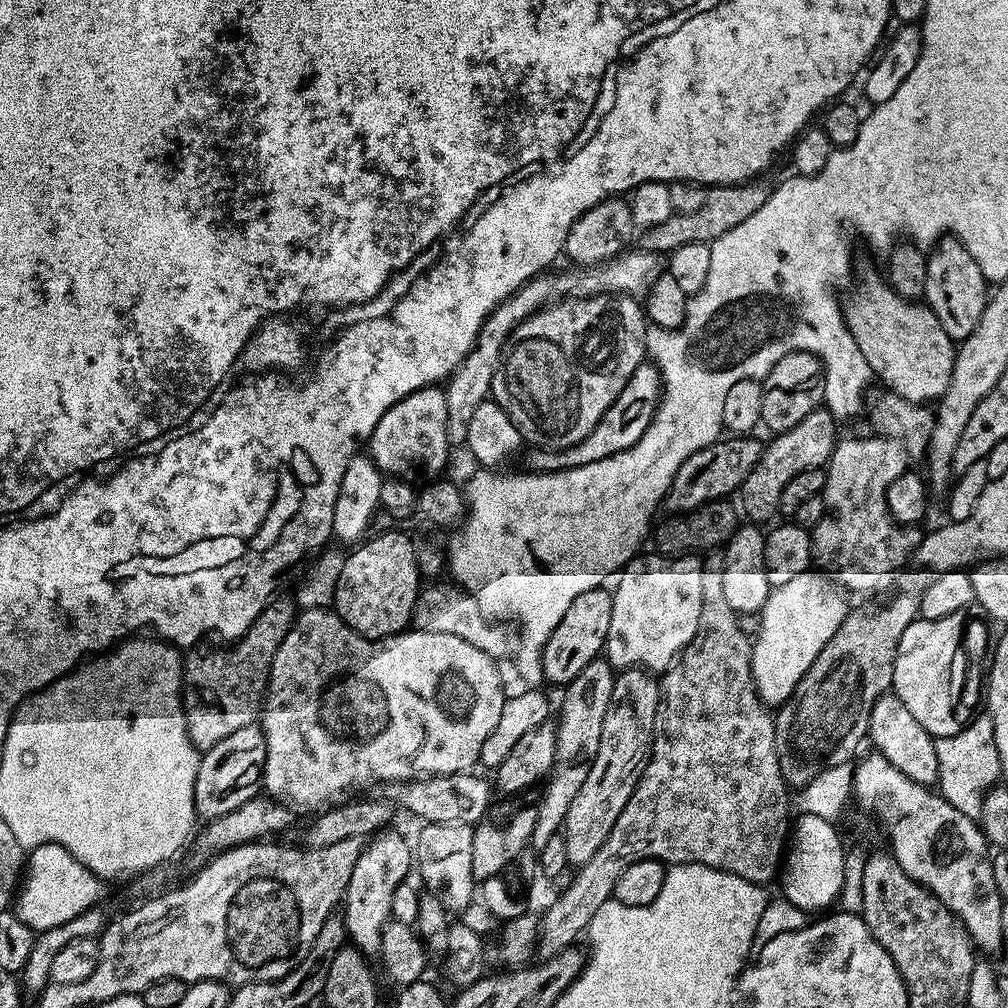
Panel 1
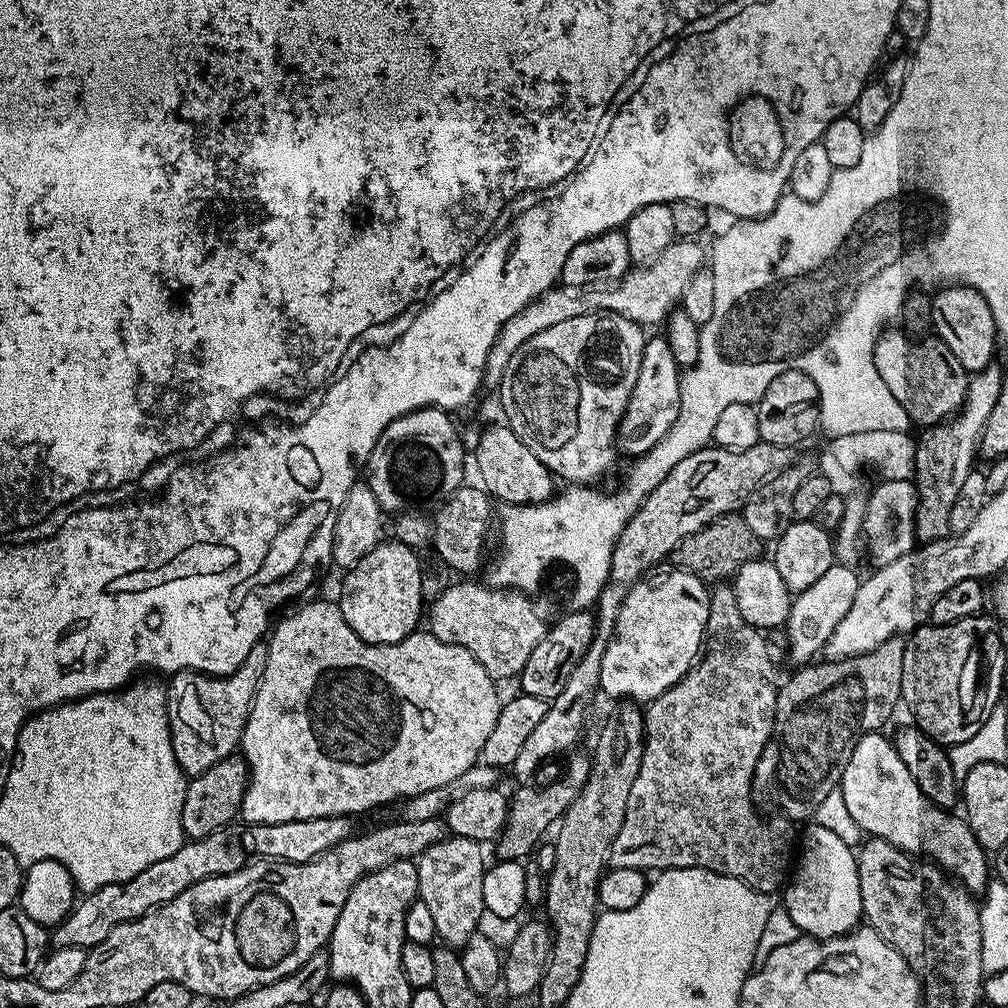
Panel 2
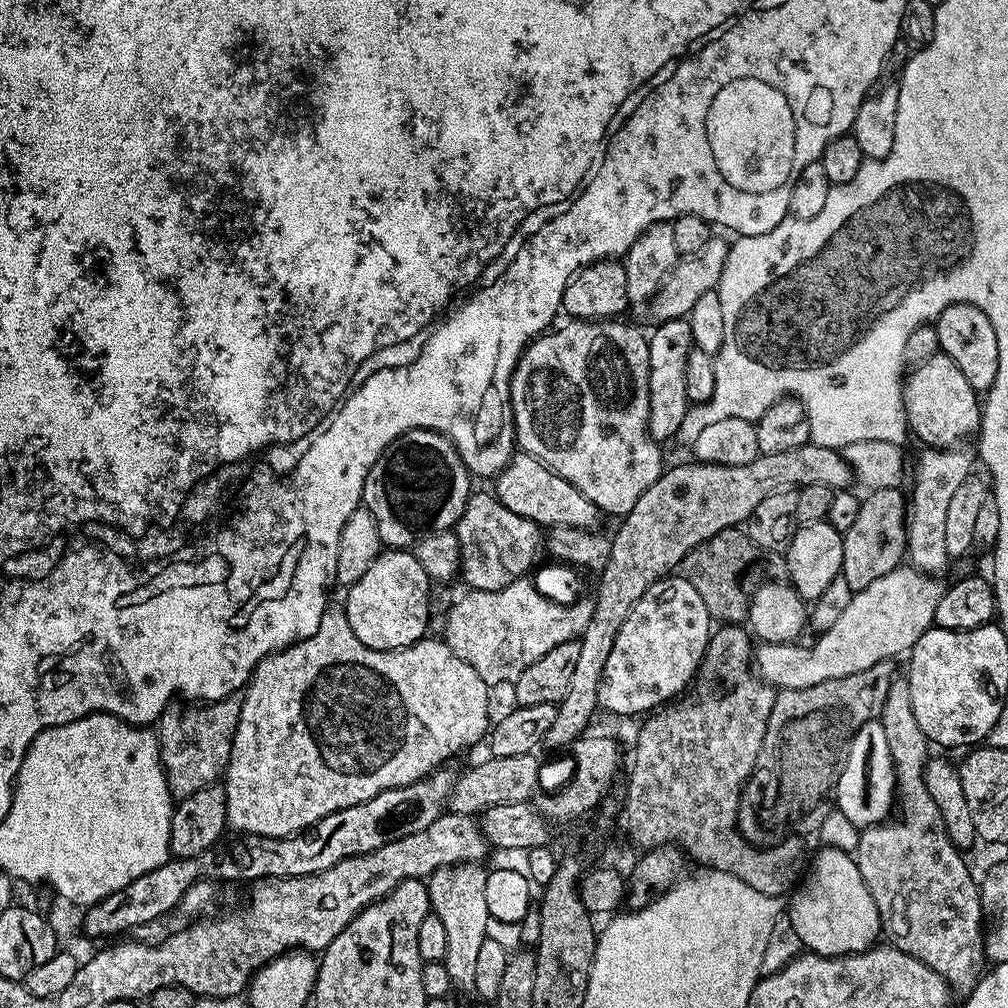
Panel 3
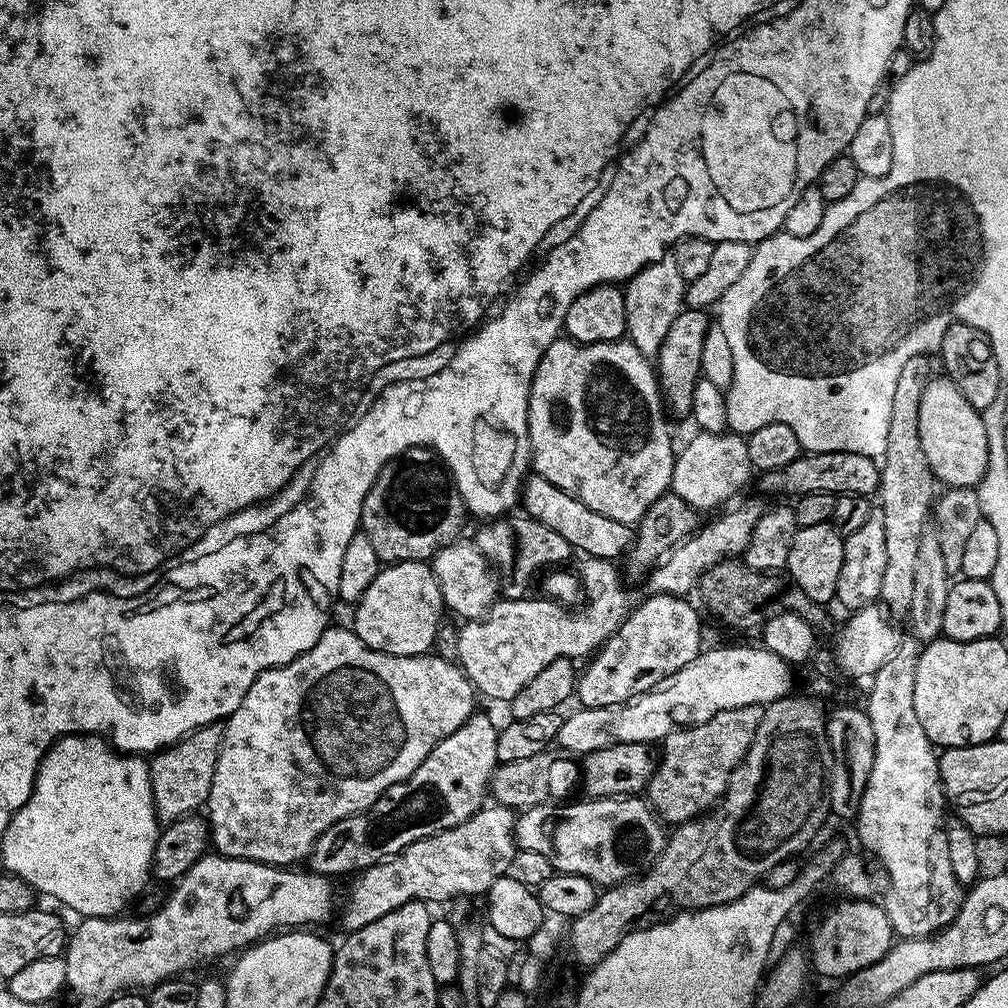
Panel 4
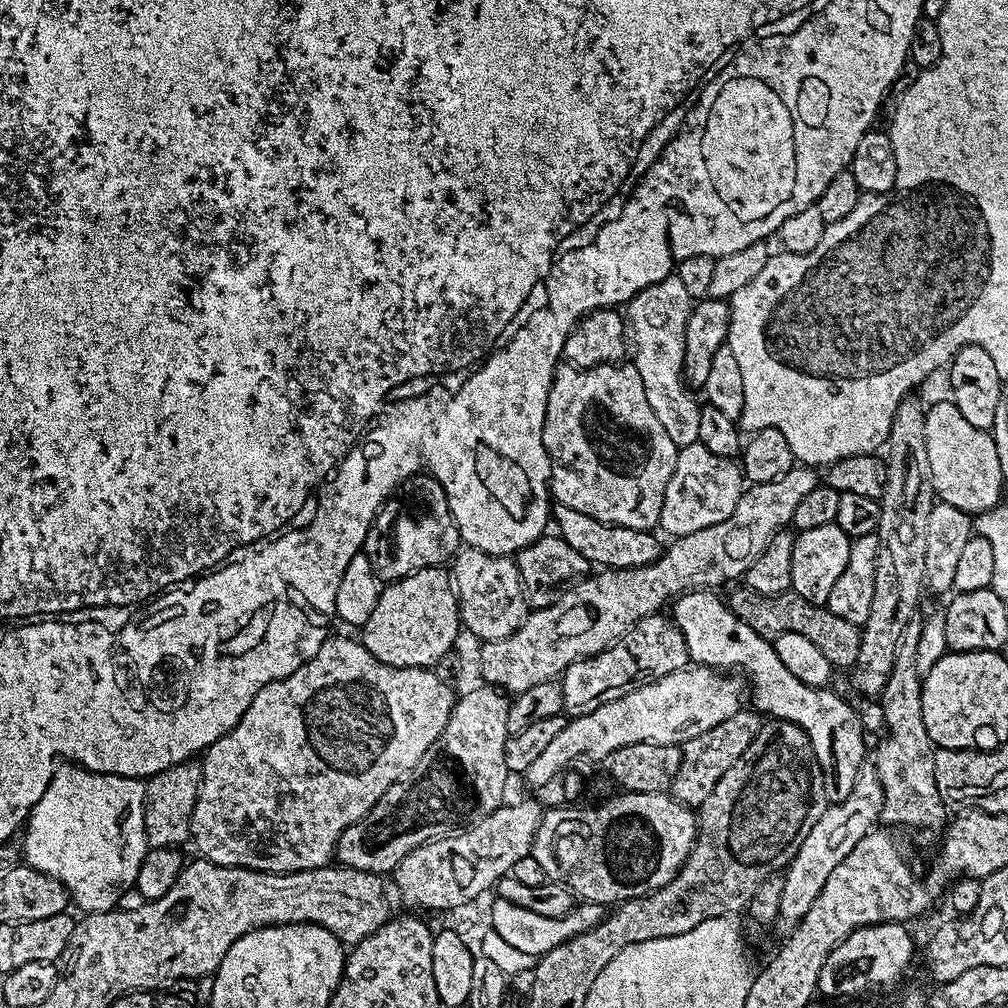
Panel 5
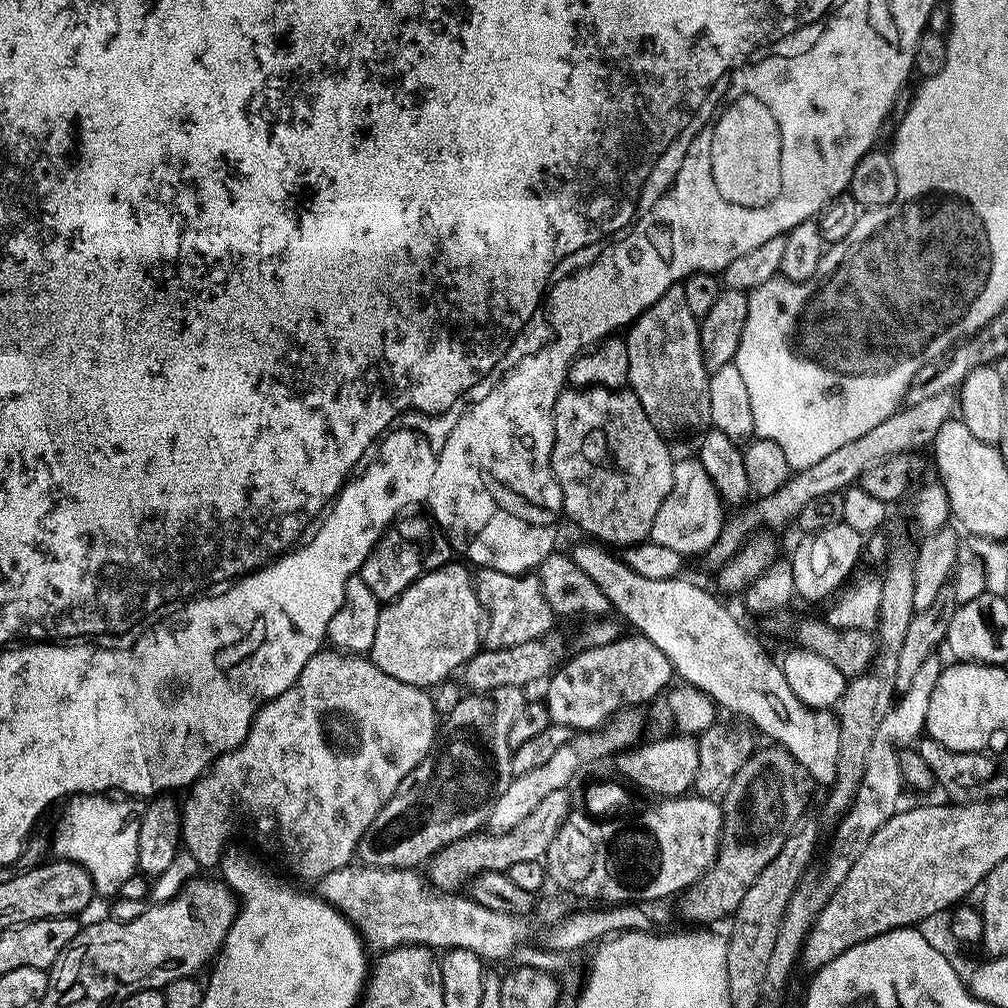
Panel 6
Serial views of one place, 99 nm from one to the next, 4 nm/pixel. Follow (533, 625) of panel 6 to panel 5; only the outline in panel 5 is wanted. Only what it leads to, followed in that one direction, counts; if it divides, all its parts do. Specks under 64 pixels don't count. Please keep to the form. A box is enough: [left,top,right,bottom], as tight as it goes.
[450,547,530,642]

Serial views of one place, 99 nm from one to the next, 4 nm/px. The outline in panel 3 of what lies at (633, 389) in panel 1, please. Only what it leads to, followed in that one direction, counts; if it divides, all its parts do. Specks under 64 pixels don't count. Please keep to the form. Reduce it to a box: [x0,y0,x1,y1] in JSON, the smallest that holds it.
[648,318,693,442]

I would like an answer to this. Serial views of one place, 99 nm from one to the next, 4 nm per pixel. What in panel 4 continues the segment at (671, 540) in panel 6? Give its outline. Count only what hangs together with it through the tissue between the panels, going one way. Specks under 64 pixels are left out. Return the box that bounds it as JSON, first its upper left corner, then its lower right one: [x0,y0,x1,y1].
[671,431,754,508]

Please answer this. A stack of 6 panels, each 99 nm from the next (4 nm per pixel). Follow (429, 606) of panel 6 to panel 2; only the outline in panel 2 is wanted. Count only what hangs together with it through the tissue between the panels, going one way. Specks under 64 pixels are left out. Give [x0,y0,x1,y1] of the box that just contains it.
[338,538,426,644]

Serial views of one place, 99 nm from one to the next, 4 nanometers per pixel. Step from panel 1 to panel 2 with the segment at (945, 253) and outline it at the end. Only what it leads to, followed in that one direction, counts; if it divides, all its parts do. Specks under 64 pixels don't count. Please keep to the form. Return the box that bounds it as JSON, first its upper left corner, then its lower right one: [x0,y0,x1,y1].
[931,284,998,372]

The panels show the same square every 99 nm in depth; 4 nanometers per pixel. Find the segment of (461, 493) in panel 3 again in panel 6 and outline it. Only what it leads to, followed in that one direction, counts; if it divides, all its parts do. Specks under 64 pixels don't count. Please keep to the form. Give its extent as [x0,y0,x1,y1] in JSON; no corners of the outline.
[358,514,454,602]

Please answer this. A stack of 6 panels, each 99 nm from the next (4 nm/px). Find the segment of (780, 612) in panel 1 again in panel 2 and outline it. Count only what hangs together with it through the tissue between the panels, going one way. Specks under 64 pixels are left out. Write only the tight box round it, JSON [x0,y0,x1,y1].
[786,562,861,665]

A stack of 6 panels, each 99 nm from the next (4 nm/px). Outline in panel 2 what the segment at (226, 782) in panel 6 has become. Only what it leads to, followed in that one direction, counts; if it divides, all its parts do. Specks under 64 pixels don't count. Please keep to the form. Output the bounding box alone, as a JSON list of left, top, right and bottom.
[238,600,502,824]

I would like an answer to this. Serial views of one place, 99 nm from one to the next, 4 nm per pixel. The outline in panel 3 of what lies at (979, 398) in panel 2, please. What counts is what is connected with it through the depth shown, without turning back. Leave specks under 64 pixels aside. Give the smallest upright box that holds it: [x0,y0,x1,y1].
[906,446,974,574]

